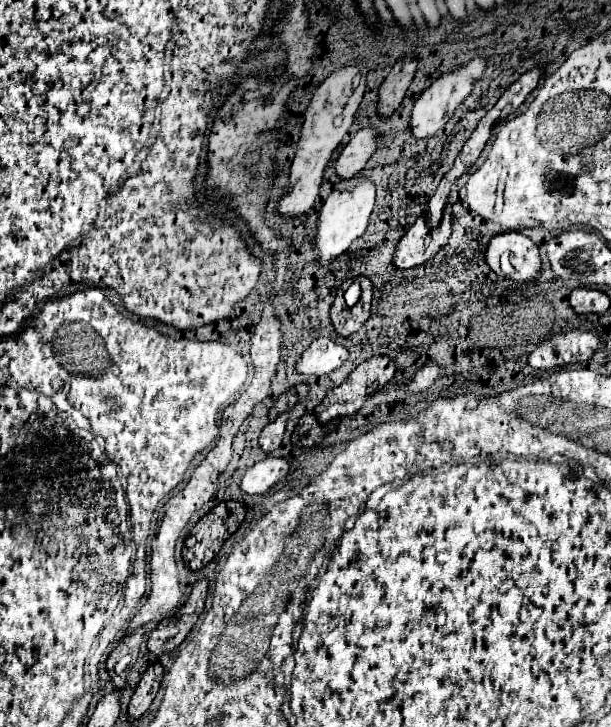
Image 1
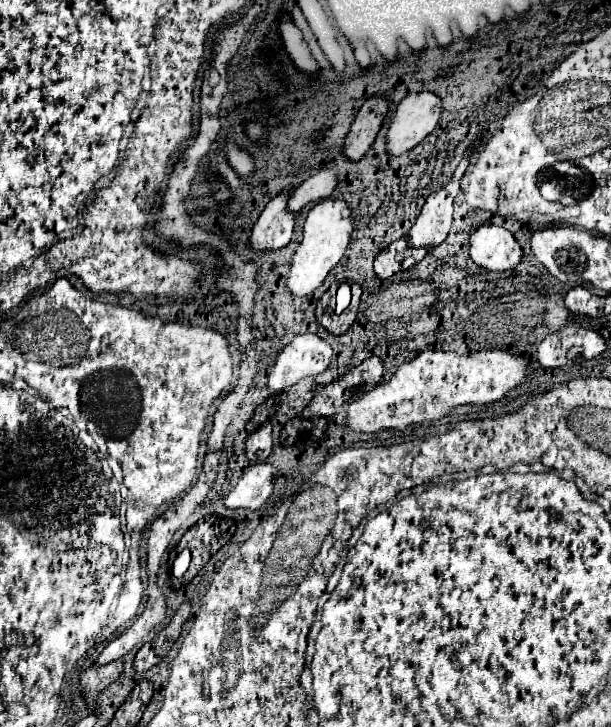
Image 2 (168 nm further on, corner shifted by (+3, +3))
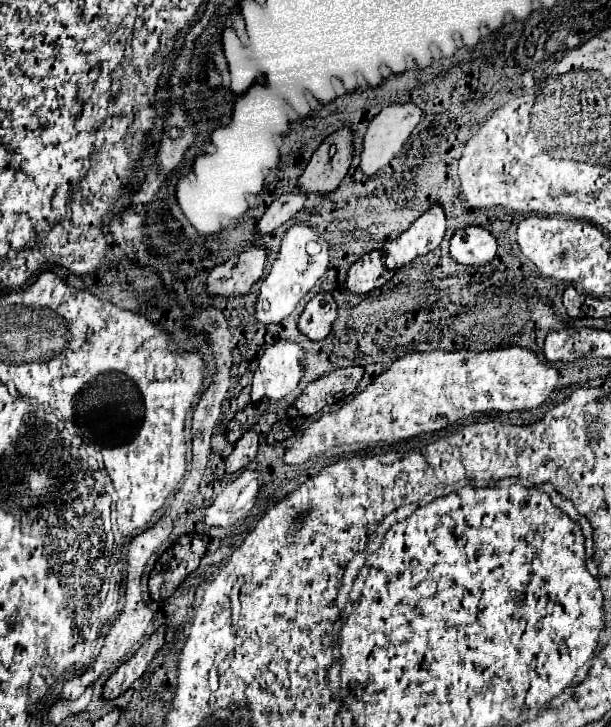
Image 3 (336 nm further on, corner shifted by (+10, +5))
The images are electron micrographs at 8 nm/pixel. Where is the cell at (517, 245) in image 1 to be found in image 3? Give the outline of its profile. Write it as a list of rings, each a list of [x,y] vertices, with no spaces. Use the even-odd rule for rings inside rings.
[[[481,226],[457,230],[449,240],[449,254],[457,264],[469,266],[487,264],[495,258],[495,252],[497,252],[495,236]]]

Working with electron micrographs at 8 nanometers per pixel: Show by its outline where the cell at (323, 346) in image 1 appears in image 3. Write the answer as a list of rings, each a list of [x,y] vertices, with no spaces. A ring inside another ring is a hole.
[[[295,342],[269,346],[253,376],[251,400],[281,400],[291,394],[303,376],[303,350]]]

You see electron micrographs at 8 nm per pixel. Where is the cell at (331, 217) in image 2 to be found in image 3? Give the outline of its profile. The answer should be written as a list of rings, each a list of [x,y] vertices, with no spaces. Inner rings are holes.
[[[307,224],[291,226],[279,248],[279,256],[273,262],[267,278],[261,282],[257,304],[255,304],[255,320],[259,324],[279,324],[289,314],[293,314],[299,300],[315,286],[315,282],[325,274],[329,264],[329,246],[327,242]]]

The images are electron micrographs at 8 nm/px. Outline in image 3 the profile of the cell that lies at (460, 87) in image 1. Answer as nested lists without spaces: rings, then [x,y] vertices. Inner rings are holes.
[[[407,102],[407,104],[393,104],[393,106],[387,106],[383,108],[377,116],[373,116],[367,124],[367,132],[363,136],[363,152],[361,152],[361,172],[365,176],[375,176],[383,166],[389,164],[389,160],[401,150],[403,142],[409,138],[409,134],[413,132],[413,128],[417,126],[417,122],[421,120],[421,110],[413,104],[413,102]]]

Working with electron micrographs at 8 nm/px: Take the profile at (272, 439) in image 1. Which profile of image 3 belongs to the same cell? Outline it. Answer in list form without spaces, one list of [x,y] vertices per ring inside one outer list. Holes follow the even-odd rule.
[[[253,430],[243,434],[243,438],[235,444],[231,456],[225,460],[225,472],[227,474],[241,472],[249,462],[253,462],[257,456],[257,444],[259,444],[259,436]]]

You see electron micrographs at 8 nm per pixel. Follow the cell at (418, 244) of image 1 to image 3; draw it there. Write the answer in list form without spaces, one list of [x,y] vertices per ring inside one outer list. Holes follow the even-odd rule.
[[[369,252],[363,258],[359,258],[347,272],[345,278],[345,290],[349,290],[351,294],[369,294],[377,288],[381,288],[389,278],[393,276],[393,272],[389,272],[385,268],[385,264],[381,264],[381,252]]]

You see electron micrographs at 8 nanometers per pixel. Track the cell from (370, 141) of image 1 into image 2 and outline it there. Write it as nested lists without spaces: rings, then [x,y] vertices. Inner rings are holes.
[[[322,168],[308,180],[304,180],[288,200],[288,210],[300,212],[306,204],[312,200],[322,200],[328,198],[338,186],[338,174],[334,168]]]

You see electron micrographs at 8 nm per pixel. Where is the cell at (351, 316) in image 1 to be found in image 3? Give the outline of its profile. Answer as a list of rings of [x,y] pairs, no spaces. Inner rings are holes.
[[[317,294],[305,306],[297,328],[313,342],[323,340],[331,332],[331,324],[337,316],[337,304],[331,294]]]

